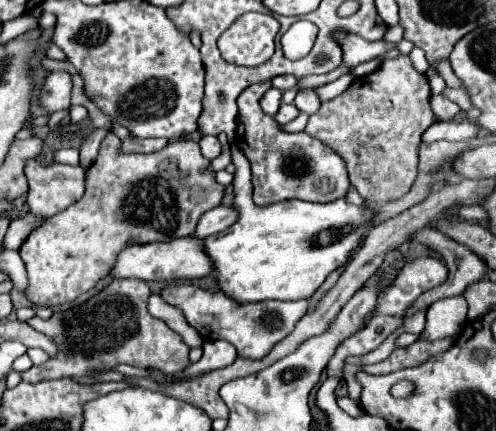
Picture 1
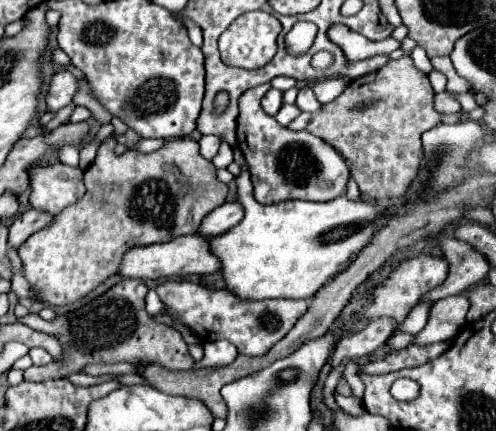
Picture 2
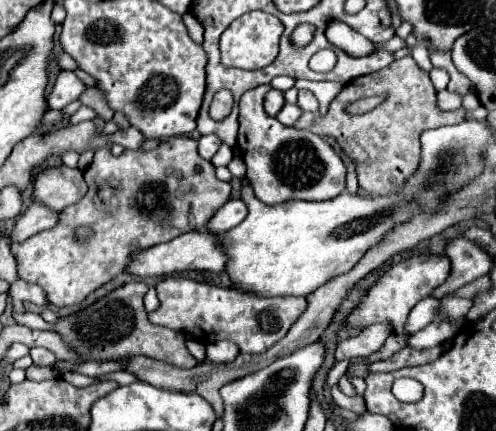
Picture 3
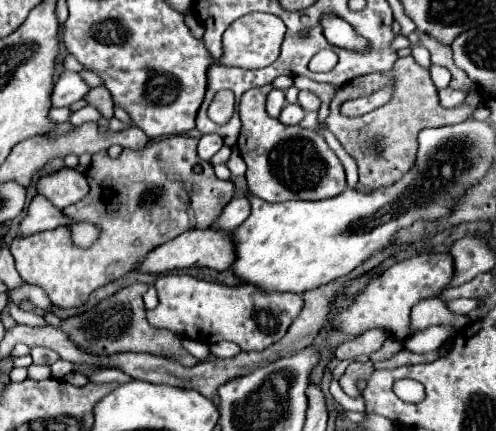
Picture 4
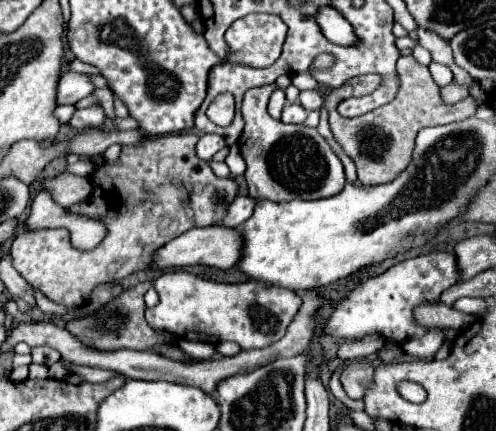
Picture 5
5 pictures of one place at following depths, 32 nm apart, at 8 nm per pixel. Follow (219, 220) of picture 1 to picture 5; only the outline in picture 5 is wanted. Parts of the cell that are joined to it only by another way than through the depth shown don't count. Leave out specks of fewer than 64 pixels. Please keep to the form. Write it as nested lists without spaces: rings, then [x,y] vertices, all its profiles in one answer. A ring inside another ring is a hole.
[[[238,196],[232,202],[232,206],[228,208],[228,214],[220,224],[228,226],[228,228],[240,228],[252,216],[254,206],[256,206],[256,202],[252,196]]]

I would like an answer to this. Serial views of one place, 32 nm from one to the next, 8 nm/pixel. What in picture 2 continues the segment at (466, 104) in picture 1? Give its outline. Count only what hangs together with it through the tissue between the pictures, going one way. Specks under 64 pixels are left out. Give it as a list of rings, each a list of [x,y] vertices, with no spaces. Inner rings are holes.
[[[470,92],[452,93],[452,95],[454,98],[456,98],[456,100],[458,100],[458,102],[460,102],[460,105],[464,112],[470,112],[478,107],[473,95]]]

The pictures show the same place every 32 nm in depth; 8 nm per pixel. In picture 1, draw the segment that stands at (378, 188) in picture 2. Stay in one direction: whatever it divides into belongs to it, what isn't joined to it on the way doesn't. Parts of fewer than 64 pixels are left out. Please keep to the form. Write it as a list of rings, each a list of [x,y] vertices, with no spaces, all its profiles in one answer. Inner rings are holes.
[[[400,56],[394,60],[386,60],[382,68],[378,68],[368,76],[355,78],[340,96],[336,96],[330,102],[324,102],[322,108],[310,116],[304,132],[316,136],[318,140],[328,144],[332,150],[336,150],[342,156],[350,174],[350,182],[356,186],[356,190],[366,202],[378,204],[378,202],[398,200],[412,188],[416,180],[418,148],[422,132],[438,122],[436,114],[430,108],[430,96],[432,90],[428,78],[414,70],[408,56]]]

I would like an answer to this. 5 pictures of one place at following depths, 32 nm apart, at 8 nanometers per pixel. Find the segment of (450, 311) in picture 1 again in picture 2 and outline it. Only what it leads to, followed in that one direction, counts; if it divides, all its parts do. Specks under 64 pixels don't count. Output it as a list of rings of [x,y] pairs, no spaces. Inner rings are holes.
[[[448,296],[434,304],[432,314],[424,330],[414,336],[412,344],[416,346],[430,346],[436,342],[452,340],[466,324],[466,312],[470,308],[470,302],[466,296]]]

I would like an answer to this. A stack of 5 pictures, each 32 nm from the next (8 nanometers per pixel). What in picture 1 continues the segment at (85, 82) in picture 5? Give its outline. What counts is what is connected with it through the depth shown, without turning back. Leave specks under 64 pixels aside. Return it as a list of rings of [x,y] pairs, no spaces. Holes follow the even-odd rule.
[[[58,70],[58,72],[50,72],[44,90],[40,94],[40,100],[46,112],[52,114],[70,106],[70,94],[72,94],[72,78],[68,72]]]

